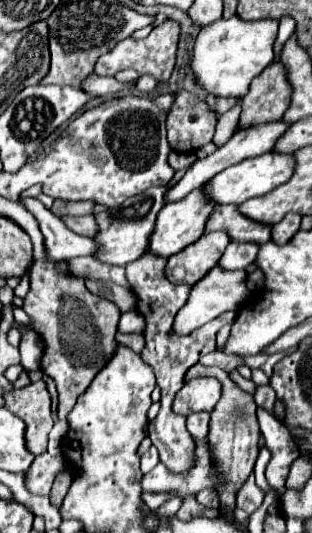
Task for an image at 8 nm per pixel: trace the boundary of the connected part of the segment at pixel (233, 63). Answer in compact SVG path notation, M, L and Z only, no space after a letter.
M237 16L229 20L217 20L205 26L195 42L193 54L193 72L197 82L215 96L245 96L249 92L251 80L267 68L273 58L273 42L277 38L277 20L263 18L257 22L245 22Z

